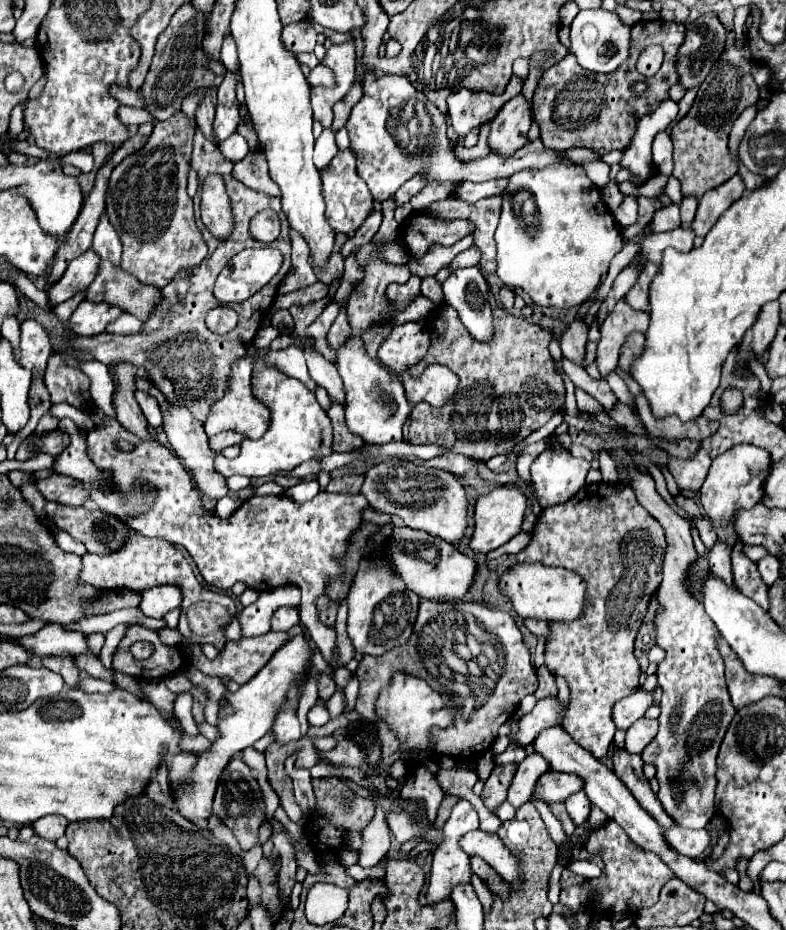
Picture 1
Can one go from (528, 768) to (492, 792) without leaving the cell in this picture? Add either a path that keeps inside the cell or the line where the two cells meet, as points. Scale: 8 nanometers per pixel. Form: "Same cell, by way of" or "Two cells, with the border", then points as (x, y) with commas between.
Two cells, with the border (507, 801), (508, 790), (512, 785), (512, 780), (514, 779), (514, 776), (516, 775), (517, 765)

